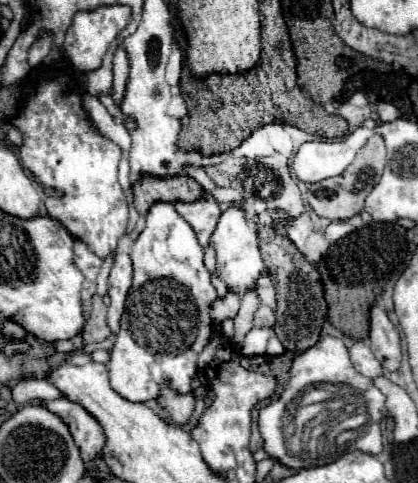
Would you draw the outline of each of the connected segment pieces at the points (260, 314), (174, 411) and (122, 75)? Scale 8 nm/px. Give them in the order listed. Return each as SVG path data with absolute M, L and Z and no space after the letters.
M260 305L260 309L254 315L254 325L256 327L272 327L274 321L276 321L274 311L268 305Z
M162 385L158 397L156 397L158 405L162 407L162 411L168 415L166 421L174 423L174 425L186 425L188 419L192 417L194 411L194 393L174 393L174 389L170 389L170 385Z
M118 47L114 55L114 101L120 103L126 91L126 77L128 77L128 57L122 47Z

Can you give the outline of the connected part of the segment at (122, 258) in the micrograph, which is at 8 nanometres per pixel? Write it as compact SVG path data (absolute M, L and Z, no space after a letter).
M128 253L116 255L114 267L108 277L108 285L110 285L108 295L112 299L112 303L108 307L108 325L114 333L118 333L118 323L120 323L122 311L124 311L124 301L126 301L128 289L132 285L132 261L130 261Z

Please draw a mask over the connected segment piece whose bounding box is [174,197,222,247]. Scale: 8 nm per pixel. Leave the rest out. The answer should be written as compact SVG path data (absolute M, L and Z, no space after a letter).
M200 197L198 201L186 203L186 201L176 201L174 203L176 211L186 219L186 223L194 229L198 243L202 247L208 247L210 237L216 229L218 217L220 217L220 207L212 197Z

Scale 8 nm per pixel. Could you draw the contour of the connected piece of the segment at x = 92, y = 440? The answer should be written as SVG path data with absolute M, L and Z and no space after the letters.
M56 399L56 401L40 401L46 405L52 413L60 415L62 421L70 427L70 433L80 449L80 455L84 463L102 459L106 437L102 431L102 425L78 403L70 399Z

